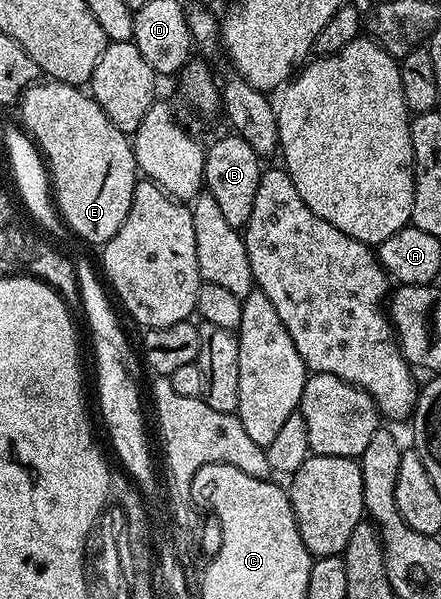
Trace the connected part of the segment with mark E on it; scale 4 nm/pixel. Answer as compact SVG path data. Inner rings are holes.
M36 81L26 90L35 95L35 105L39 97L41 113L47 115L47 129L41 129L38 148L41 152L49 149L49 157L55 163L50 173L57 173L57 179L50 179L50 190L59 218L71 235L87 243L107 243L121 229L133 205L137 168L131 139L109 121L101 105L86 90L74 83Z

